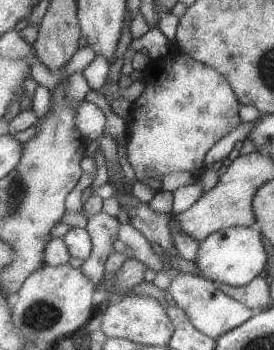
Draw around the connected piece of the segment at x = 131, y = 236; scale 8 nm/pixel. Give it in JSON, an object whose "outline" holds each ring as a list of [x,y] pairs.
{"outline":[[[130,222],[119,224],[117,237],[119,237],[119,241],[123,241],[129,247],[131,258],[143,262],[149,269],[155,271],[156,274],[162,270],[166,271],[165,267],[163,267],[163,261],[153,251],[150,241],[146,237],[143,237]]]}

